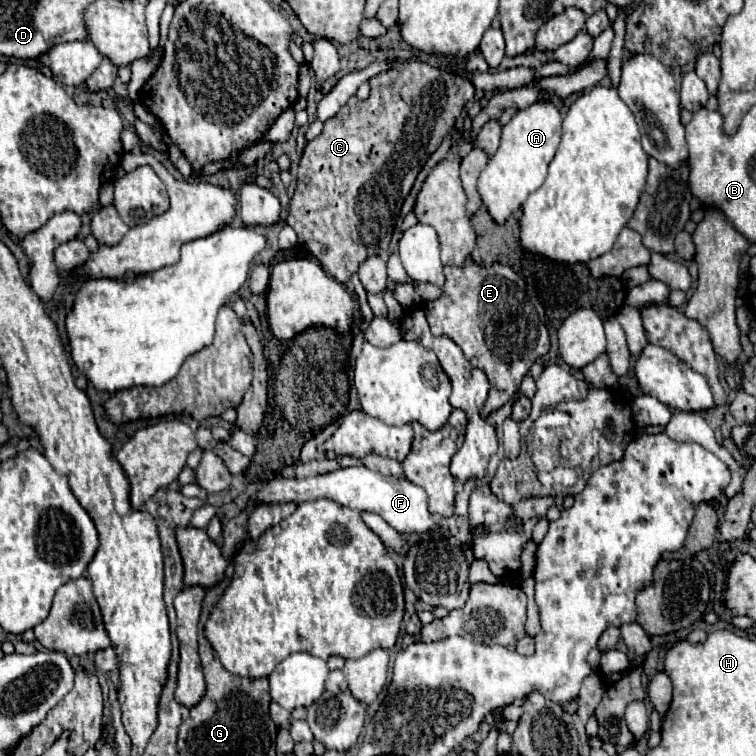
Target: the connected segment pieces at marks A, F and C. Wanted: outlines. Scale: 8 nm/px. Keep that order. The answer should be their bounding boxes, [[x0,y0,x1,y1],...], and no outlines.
[[477,102,563,224],[251,466,437,534],[287,58,475,282]]

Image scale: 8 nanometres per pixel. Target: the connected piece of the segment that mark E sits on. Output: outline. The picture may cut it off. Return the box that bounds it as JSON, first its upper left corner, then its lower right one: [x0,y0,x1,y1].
[425,258,549,418]

